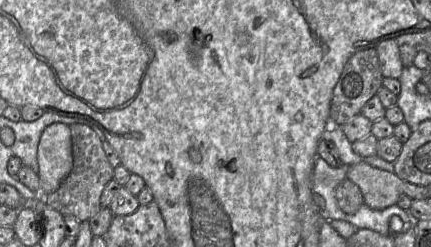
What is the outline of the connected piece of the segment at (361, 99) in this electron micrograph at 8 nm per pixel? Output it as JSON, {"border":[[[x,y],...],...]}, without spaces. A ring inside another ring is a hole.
{"border":[[[374,47],[354,53],[345,64],[334,87],[330,124],[342,126],[360,114],[366,102],[383,86],[383,78]]]}

